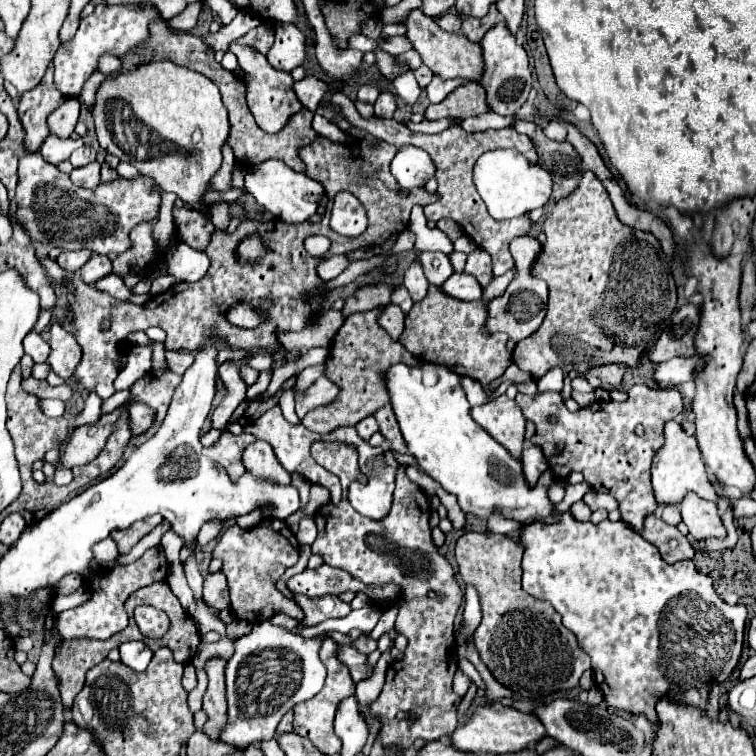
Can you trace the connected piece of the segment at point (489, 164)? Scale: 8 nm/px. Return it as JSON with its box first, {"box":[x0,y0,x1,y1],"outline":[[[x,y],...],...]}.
{"box":[474,149,552,221],"outline":[[[496,149],[496,151],[484,153],[474,167],[474,183],[488,207],[488,213],[500,221],[520,217],[526,211],[544,207],[552,195],[550,173],[544,171],[540,165],[530,165],[514,149]]]}

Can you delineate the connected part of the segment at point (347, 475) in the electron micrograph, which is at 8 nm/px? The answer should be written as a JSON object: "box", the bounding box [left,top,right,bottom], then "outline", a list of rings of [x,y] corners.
{"box":[312,441,362,489],"outline":[[[316,441],[312,445],[312,457],[330,473],[338,475],[344,489],[354,481],[362,481],[362,473],[358,469],[358,451],[346,443]]]}

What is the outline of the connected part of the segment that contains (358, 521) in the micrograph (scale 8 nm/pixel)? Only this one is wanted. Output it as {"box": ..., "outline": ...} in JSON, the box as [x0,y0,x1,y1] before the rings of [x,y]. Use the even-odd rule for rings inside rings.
{"box":[312,465,464,747],"outline":[[[400,465],[392,511],[384,519],[376,521],[360,515],[344,495],[340,505],[330,503],[322,507],[314,515],[314,521],[318,525],[318,537],[312,543],[312,551],[320,553],[328,565],[346,569],[364,585],[382,587],[386,583],[396,583],[400,587],[394,599],[376,601],[380,611],[398,607],[394,629],[408,639],[404,657],[390,663],[386,685],[378,699],[370,703],[370,713],[380,719],[376,739],[382,747],[412,747],[418,737],[424,741],[438,741],[450,735],[458,725],[456,705],[460,703],[460,697],[452,691],[452,679],[458,669],[454,619],[464,601],[464,593],[458,585],[454,567],[438,553],[432,541],[428,497],[406,477],[404,465]],[[430,591],[438,593],[442,599],[430,599]],[[398,711],[410,711],[418,721],[400,721],[396,719]]]}

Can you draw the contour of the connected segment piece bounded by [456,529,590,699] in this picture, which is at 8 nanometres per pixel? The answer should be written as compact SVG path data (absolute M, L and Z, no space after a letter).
M466 529L456 541L456 561L458 573L462 575L464 583L474 585L480 597L482 623L474 631L474 645L494 679L524 699L540 699L562 689L578 687L582 673L590 669L590 657L580 651L574 633L562 625L558 611L554 611L550 603L534 599L520 587L522 545L508 539L506 535L478 533Z

